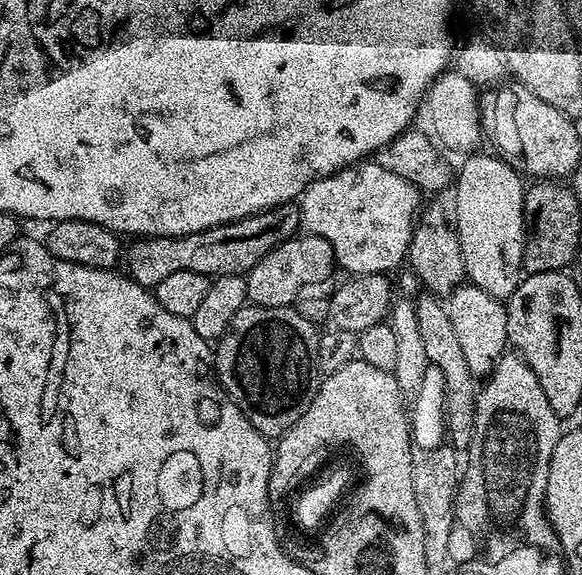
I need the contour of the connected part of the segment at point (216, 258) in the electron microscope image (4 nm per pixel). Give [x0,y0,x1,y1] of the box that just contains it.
[123,204,301,287]

